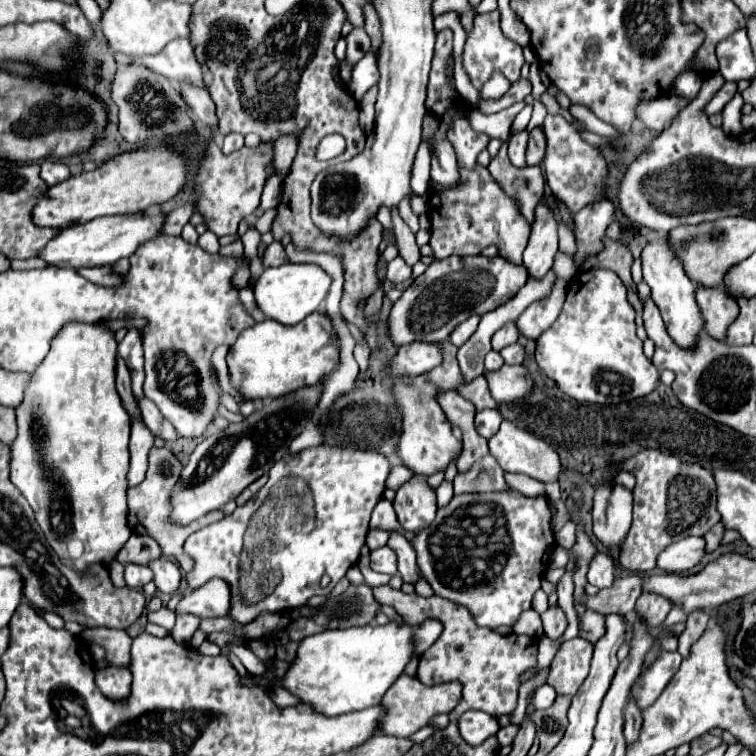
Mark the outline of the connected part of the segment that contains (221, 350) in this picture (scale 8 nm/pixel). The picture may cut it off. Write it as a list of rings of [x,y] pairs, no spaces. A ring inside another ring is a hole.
[[[224,344],[218,346],[212,355],[212,362],[218,371],[218,377],[222,390],[236,398],[236,402],[244,402],[242,394],[240,394],[240,392],[238,392],[239,390],[234,388],[228,380],[228,368],[226,364],[226,355],[228,351],[229,346]]]

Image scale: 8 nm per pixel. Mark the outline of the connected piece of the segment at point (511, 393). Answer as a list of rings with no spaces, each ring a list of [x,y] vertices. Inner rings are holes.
[[[504,364],[500,372],[486,372],[486,380],[498,402],[520,402],[532,394],[532,378],[526,366]]]

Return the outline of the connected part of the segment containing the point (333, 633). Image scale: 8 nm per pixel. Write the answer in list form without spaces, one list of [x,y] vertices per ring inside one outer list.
[[[392,620],[386,626],[368,624],[364,628],[324,630],[308,636],[300,642],[296,658],[282,678],[282,686],[298,696],[302,704],[308,704],[314,712],[324,716],[338,716],[376,706],[414,654],[412,636],[412,626],[398,626]]]

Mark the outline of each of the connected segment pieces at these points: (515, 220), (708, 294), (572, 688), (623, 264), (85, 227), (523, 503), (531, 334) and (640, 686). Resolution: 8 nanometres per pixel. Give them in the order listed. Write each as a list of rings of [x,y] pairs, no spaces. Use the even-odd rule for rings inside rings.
[[[444,28],[436,34],[436,50],[434,50],[432,70],[430,70],[430,78],[428,78],[426,108],[434,116],[438,116],[440,122],[450,122],[448,140],[454,146],[456,156],[458,156],[460,184],[456,188],[448,190],[448,188],[442,188],[440,184],[430,182],[430,192],[432,192],[430,248],[434,252],[434,258],[442,260],[452,254],[456,254],[456,256],[480,254],[482,248],[496,244],[498,254],[502,258],[506,258],[512,264],[522,264],[522,252],[528,244],[530,228],[528,228],[528,224],[524,224],[524,218],[520,216],[520,212],[516,212],[516,202],[508,200],[508,196],[504,196],[504,190],[492,180],[492,176],[488,176],[488,168],[482,168],[476,164],[476,156],[488,146],[490,138],[486,134],[474,132],[468,124],[466,114],[456,116],[456,106],[454,106],[456,94],[452,92],[448,78],[446,78],[446,62],[448,62],[450,54],[452,54],[452,30]],[[436,90],[442,90],[442,92],[436,96]],[[438,202],[440,202],[440,208],[438,208]]]
[[[700,288],[696,292],[696,302],[704,318],[704,330],[720,342],[726,342],[728,326],[738,318],[738,304],[732,296],[720,288]]]
[[[580,636],[564,642],[550,664],[548,684],[556,688],[558,694],[574,696],[588,676],[592,660],[592,644]]]
[[[610,238],[604,240],[604,252],[596,254],[592,258],[588,258],[584,262],[584,270],[592,270],[592,268],[608,268],[612,272],[616,272],[620,276],[620,280],[624,282],[624,286],[628,288],[628,300],[634,306],[636,312],[642,312],[644,302],[640,300],[638,292],[636,292],[636,284],[630,276],[630,266],[632,266],[632,254],[630,250],[620,242],[612,242]]]
[[[124,214],[124,216],[102,216],[84,224],[74,224],[62,228],[40,252],[38,258],[58,268],[82,268],[82,266],[106,266],[114,264],[118,258],[128,258],[136,248],[156,236],[160,236],[160,226],[164,224],[164,214]]]
[[[516,490],[454,494],[446,506],[438,508],[434,522],[424,530],[414,532],[410,542],[418,556],[420,574],[432,586],[434,594],[464,606],[478,626],[496,630],[500,626],[512,626],[518,616],[532,606],[532,596],[540,588],[540,578],[544,572],[542,560],[550,560],[554,548],[550,518],[552,512],[546,496],[530,498]]]
[[[556,278],[554,286],[552,286],[552,292],[530,304],[518,318],[516,326],[518,330],[528,336],[528,338],[538,338],[546,328],[552,326],[552,322],[558,318],[558,314],[562,312],[562,304],[566,300],[566,294],[568,294],[568,282],[564,278]]]
[[[660,652],[656,664],[652,664],[652,668],[648,668],[648,672],[644,672],[642,678],[632,686],[632,696],[640,700],[640,710],[648,708],[648,704],[660,696],[660,692],[680,668],[680,662],[682,656],[678,652]]]

